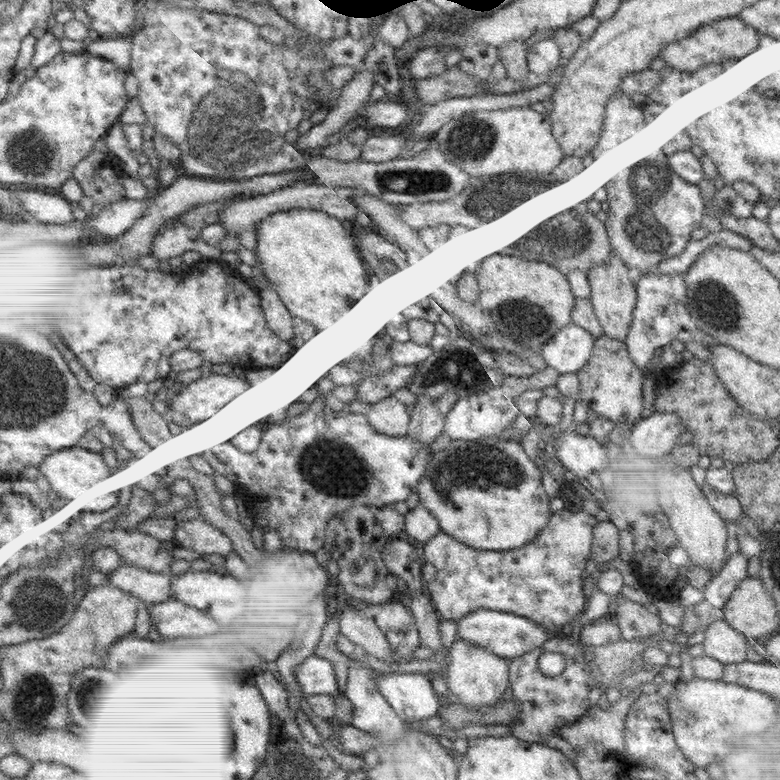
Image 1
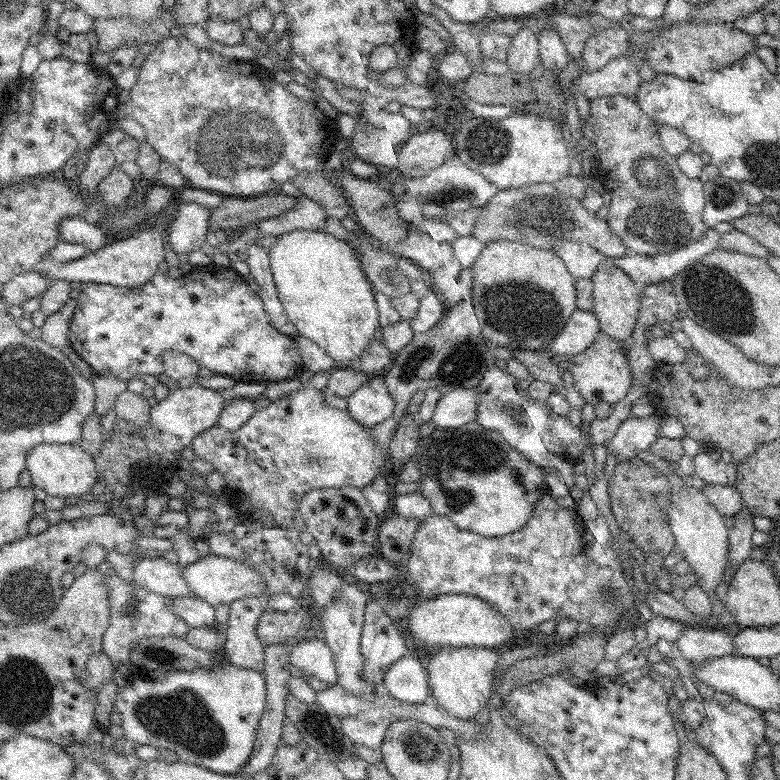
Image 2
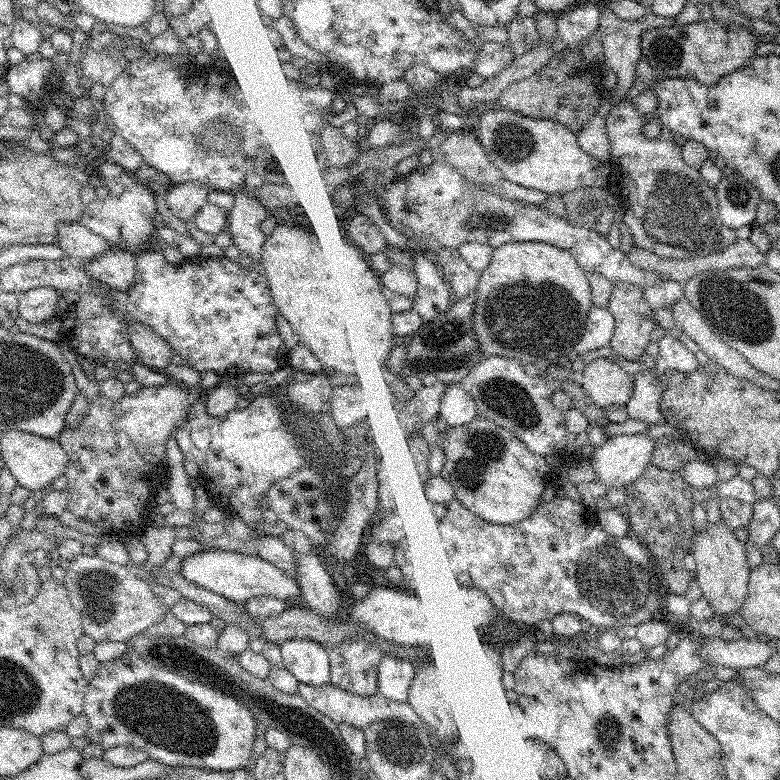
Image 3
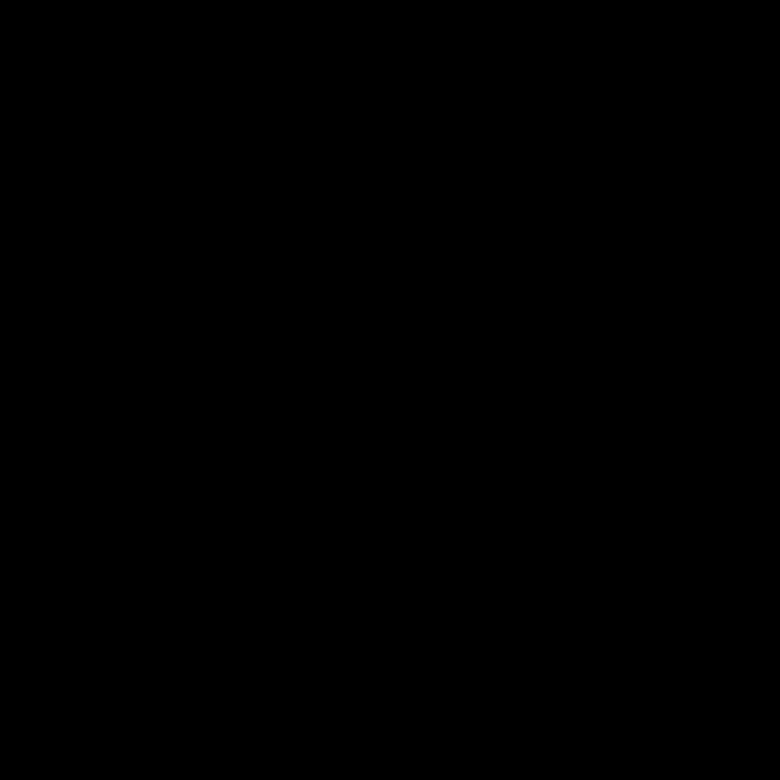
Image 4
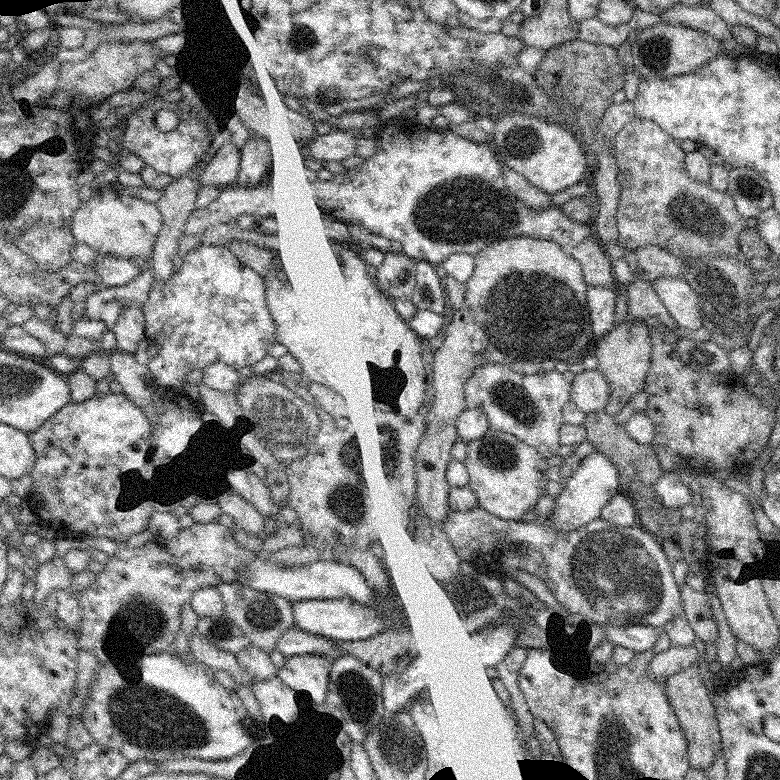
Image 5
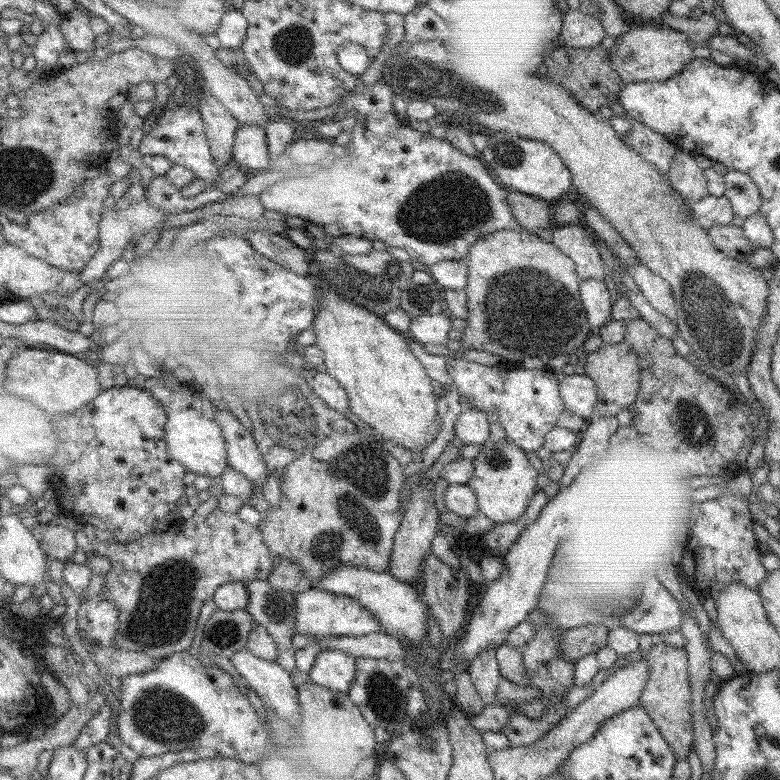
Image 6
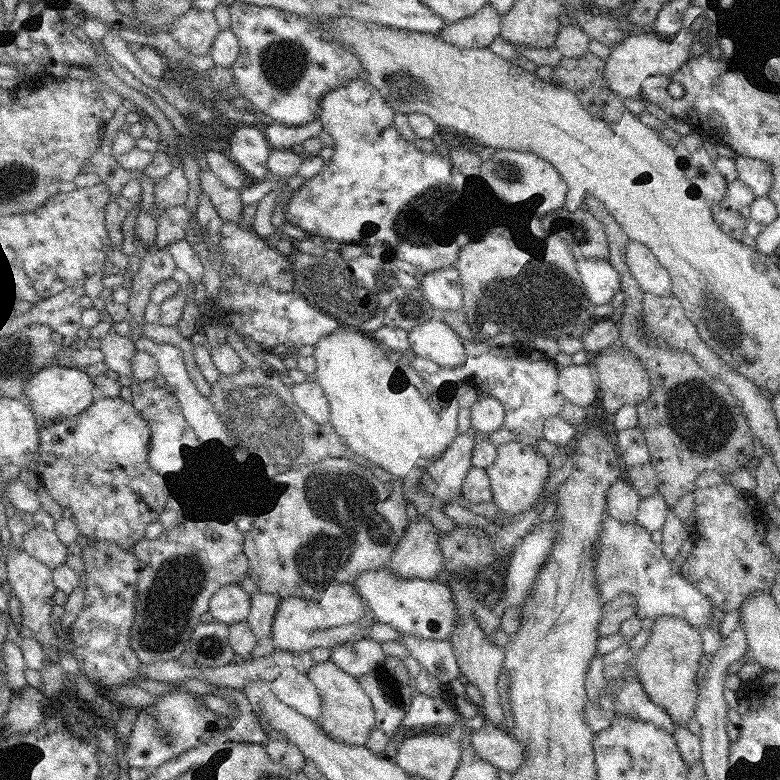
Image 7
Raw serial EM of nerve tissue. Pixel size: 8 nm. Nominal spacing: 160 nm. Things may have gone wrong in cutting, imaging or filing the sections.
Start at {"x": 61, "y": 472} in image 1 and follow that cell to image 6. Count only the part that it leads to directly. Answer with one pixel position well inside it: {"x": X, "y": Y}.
{"x": 16, "y": 427}

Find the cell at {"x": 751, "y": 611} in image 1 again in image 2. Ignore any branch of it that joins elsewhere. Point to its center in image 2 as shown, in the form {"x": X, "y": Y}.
{"x": 753, "y": 597}

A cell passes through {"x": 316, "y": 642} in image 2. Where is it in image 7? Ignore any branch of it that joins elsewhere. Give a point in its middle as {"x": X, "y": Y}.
{"x": 357, "y": 658}

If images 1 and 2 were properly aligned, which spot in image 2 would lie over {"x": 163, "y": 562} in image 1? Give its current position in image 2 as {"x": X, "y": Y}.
{"x": 151, "y": 552}

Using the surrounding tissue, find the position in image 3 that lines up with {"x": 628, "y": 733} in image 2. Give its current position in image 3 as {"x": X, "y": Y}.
{"x": 630, "y": 721}

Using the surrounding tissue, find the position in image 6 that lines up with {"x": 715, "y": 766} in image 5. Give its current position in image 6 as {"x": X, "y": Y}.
{"x": 700, "y": 771}

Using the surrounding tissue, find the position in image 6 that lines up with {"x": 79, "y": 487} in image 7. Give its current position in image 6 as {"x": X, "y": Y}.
{"x": 86, "y": 476}

